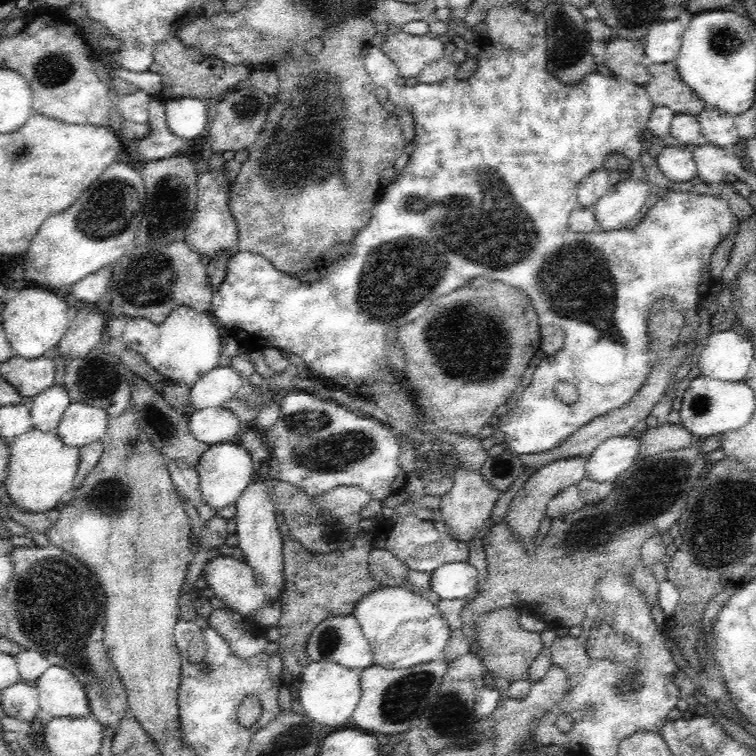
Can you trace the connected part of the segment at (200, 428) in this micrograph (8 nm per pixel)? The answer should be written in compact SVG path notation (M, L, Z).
M224 406L191 411L188 426L196 440L209 445L232 441L241 434L238 417Z

